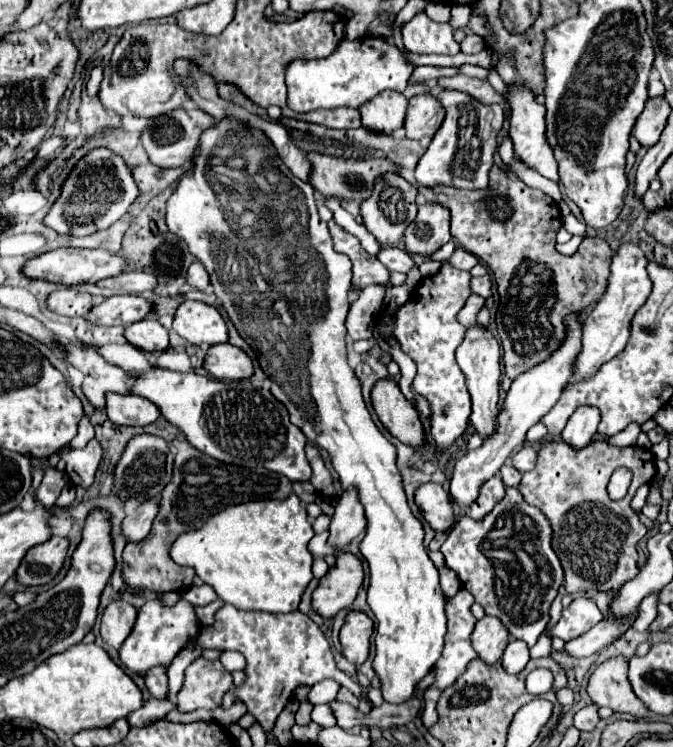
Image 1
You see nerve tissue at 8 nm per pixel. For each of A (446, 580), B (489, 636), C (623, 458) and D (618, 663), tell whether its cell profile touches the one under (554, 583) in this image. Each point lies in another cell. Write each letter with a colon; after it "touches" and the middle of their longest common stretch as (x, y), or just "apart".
A: touches (455, 573)
B: touches (502, 622)
C: touches (551, 529)
D: apart

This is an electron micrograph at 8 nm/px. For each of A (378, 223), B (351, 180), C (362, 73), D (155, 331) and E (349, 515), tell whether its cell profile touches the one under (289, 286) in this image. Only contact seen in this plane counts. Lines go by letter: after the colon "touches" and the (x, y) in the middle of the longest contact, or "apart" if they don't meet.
A: apart
B: touches (312, 186)
C: apart
D: apart
E: touches (361, 505)

